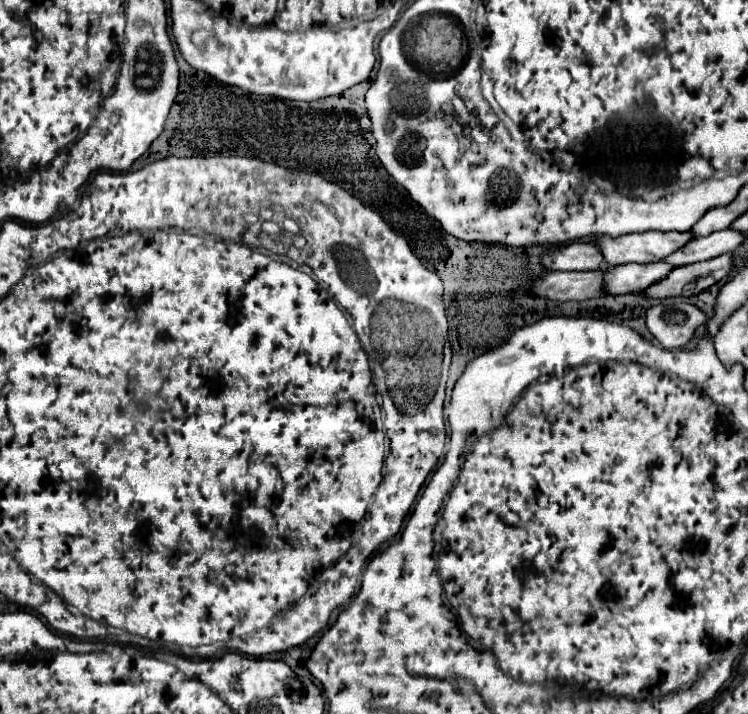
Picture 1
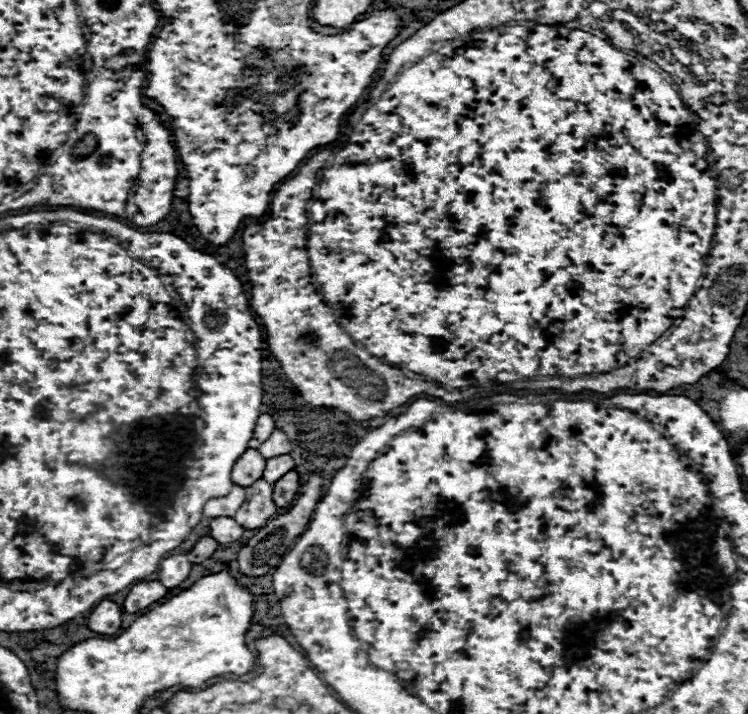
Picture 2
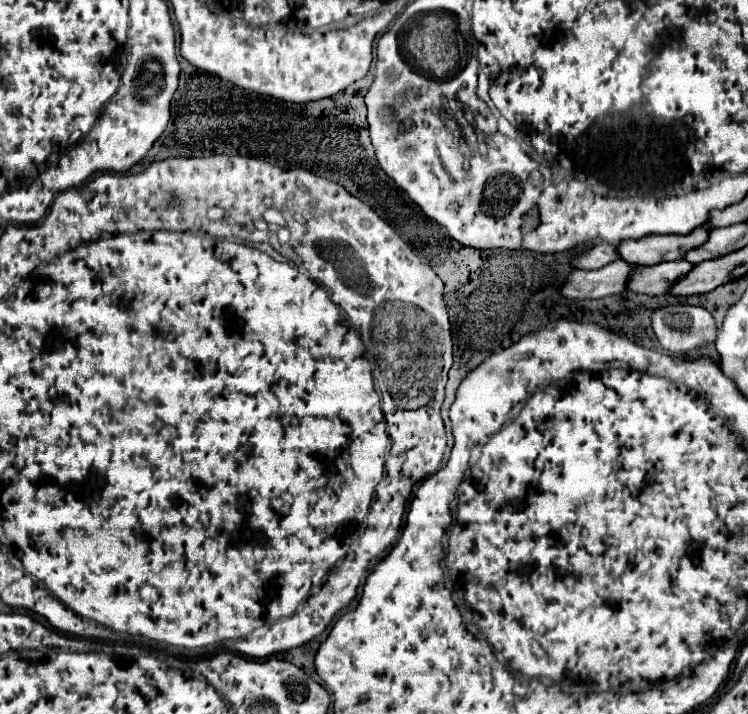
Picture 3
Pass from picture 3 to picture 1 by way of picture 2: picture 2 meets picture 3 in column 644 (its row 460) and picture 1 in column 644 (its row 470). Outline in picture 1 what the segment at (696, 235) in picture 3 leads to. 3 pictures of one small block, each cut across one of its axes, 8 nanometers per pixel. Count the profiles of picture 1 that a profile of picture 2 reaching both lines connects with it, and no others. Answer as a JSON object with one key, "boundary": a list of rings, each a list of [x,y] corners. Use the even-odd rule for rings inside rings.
{"boundary":[[[636,232],[618,238],[602,236],[594,244],[600,248],[606,264],[618,266],[630,262],[660,262],[670,252],[682,248],[686,242],[690,242],[690,232]]]}

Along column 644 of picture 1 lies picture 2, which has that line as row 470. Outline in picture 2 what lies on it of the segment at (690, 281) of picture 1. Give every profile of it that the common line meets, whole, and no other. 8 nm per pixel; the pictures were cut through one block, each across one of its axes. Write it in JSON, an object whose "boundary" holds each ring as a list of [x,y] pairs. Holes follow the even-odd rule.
{"boundary":[[[290,470],[288,474],[284,474],[274,486],[274,502],[276,506],[286,506],[288,502],[292,502],[292,498],[298,494],[298,488],[300,488],[300,478],[298,478],[298,472]]]}

